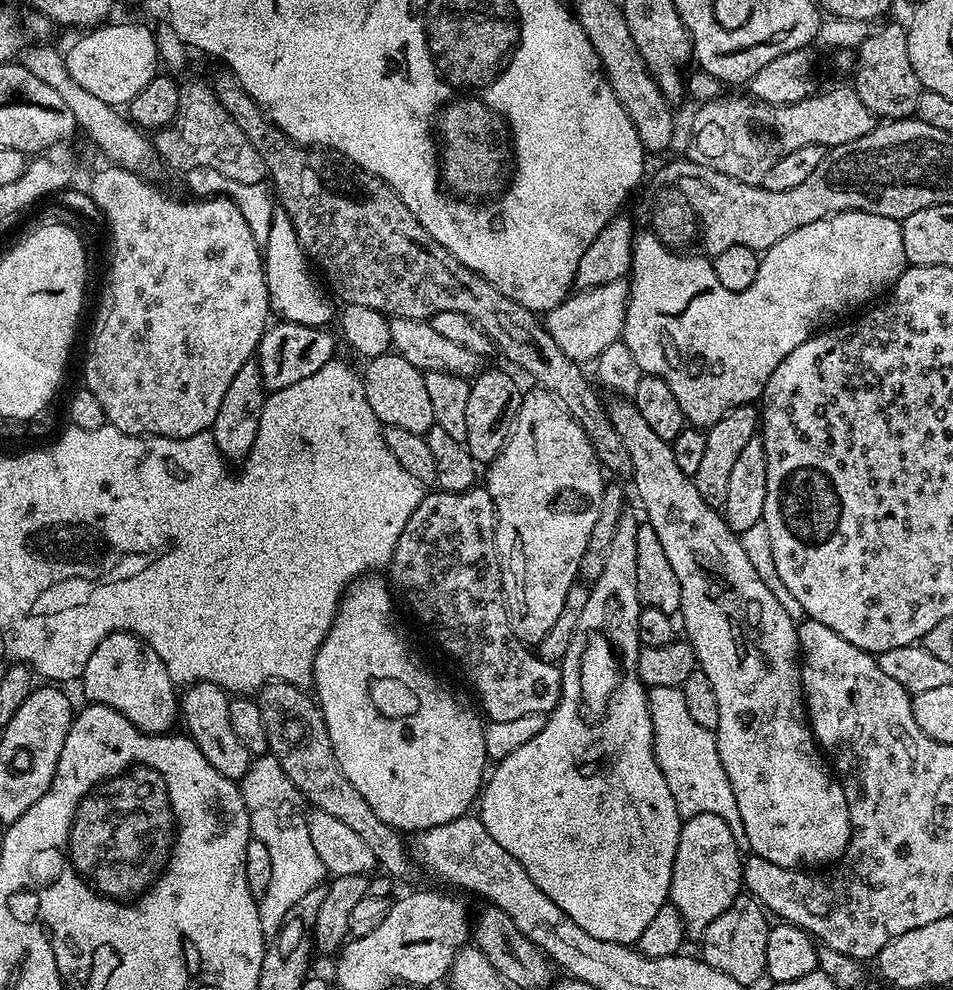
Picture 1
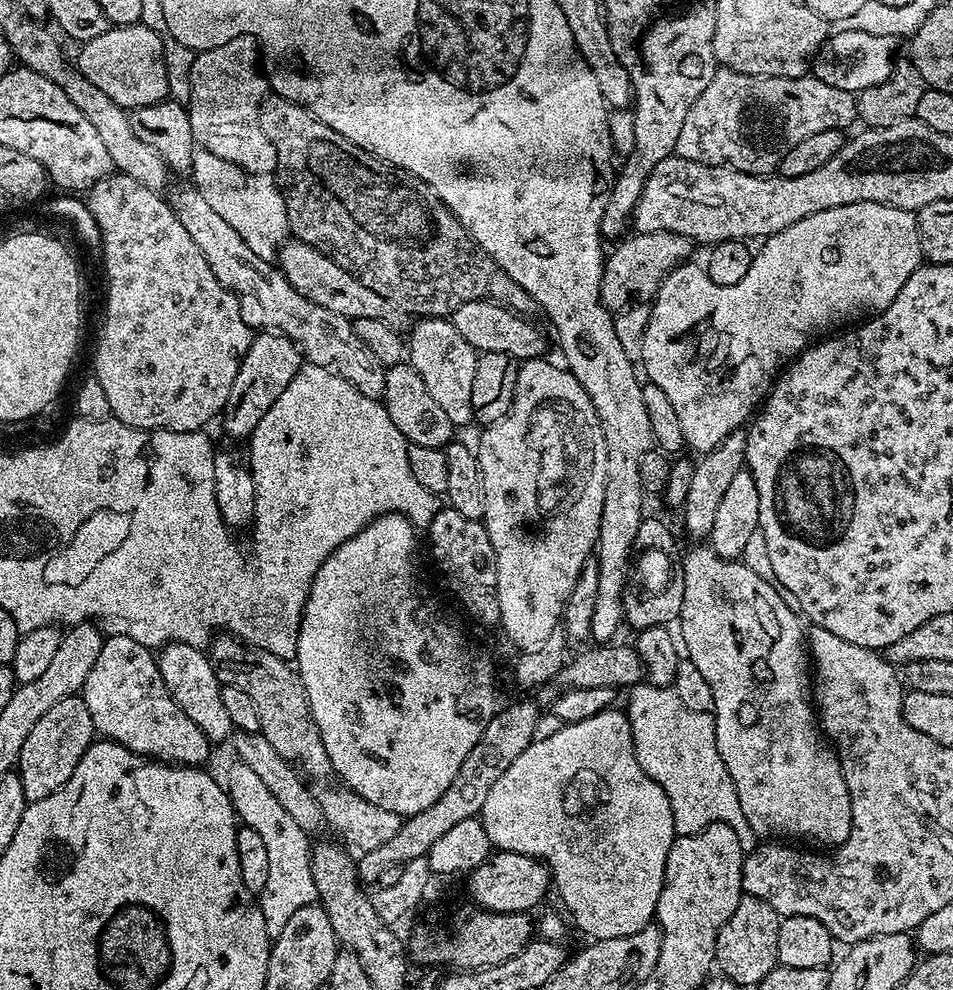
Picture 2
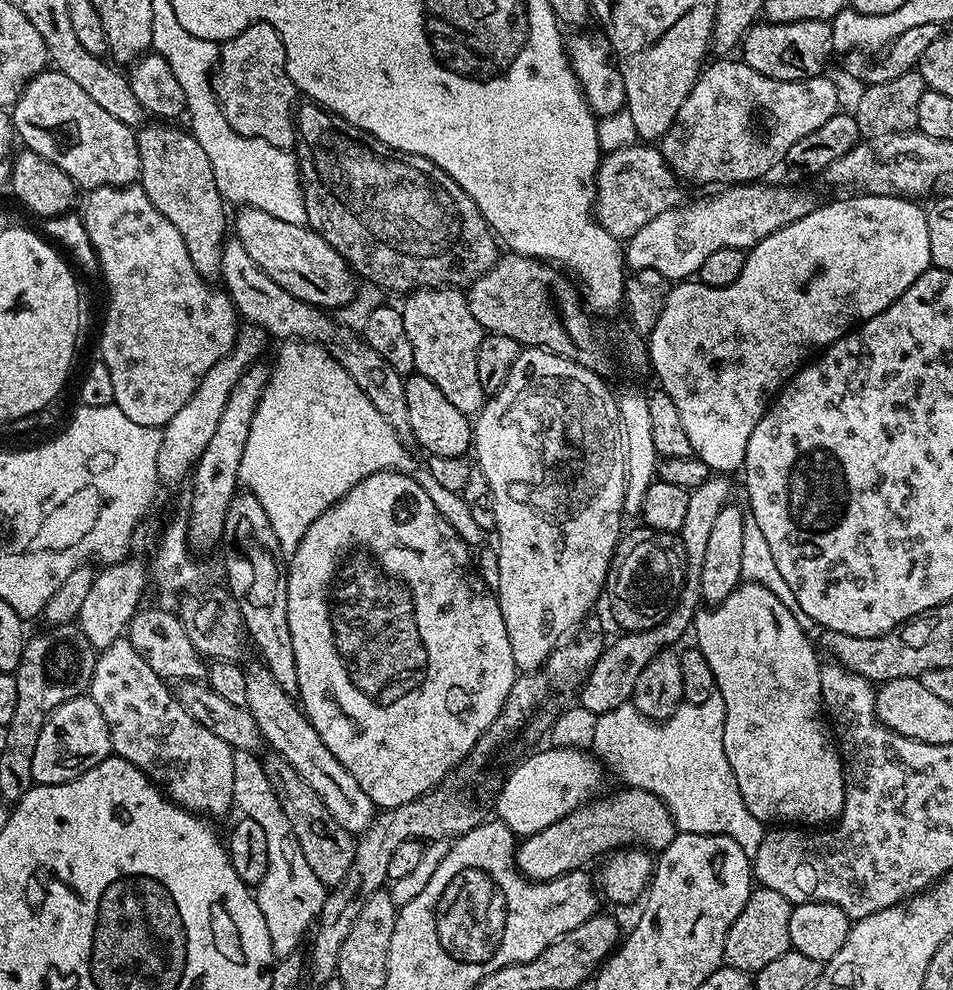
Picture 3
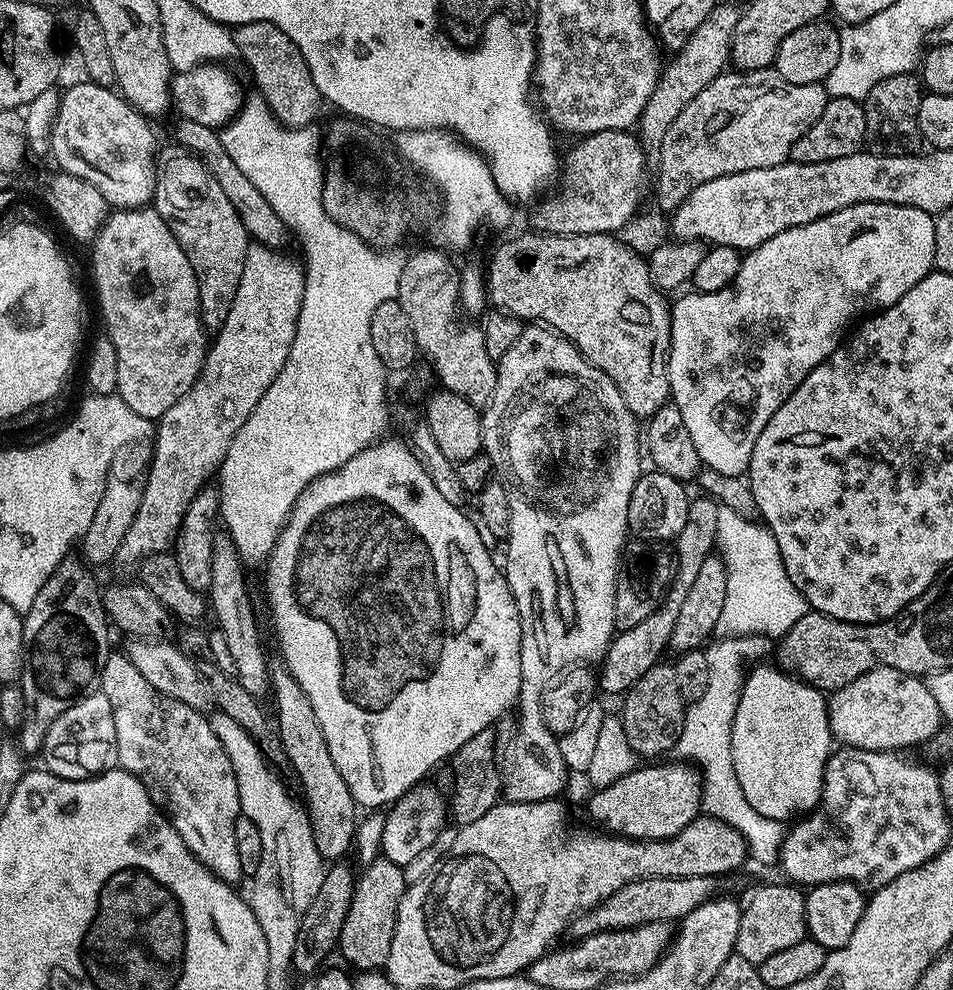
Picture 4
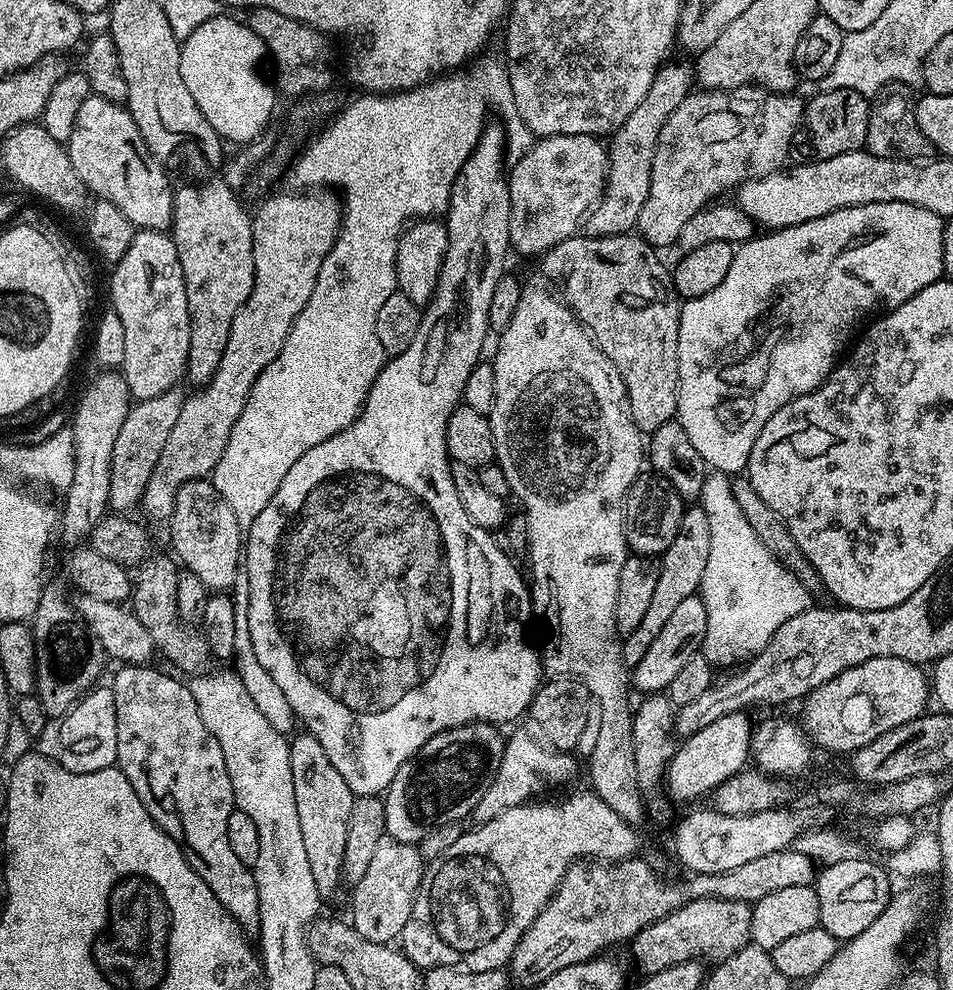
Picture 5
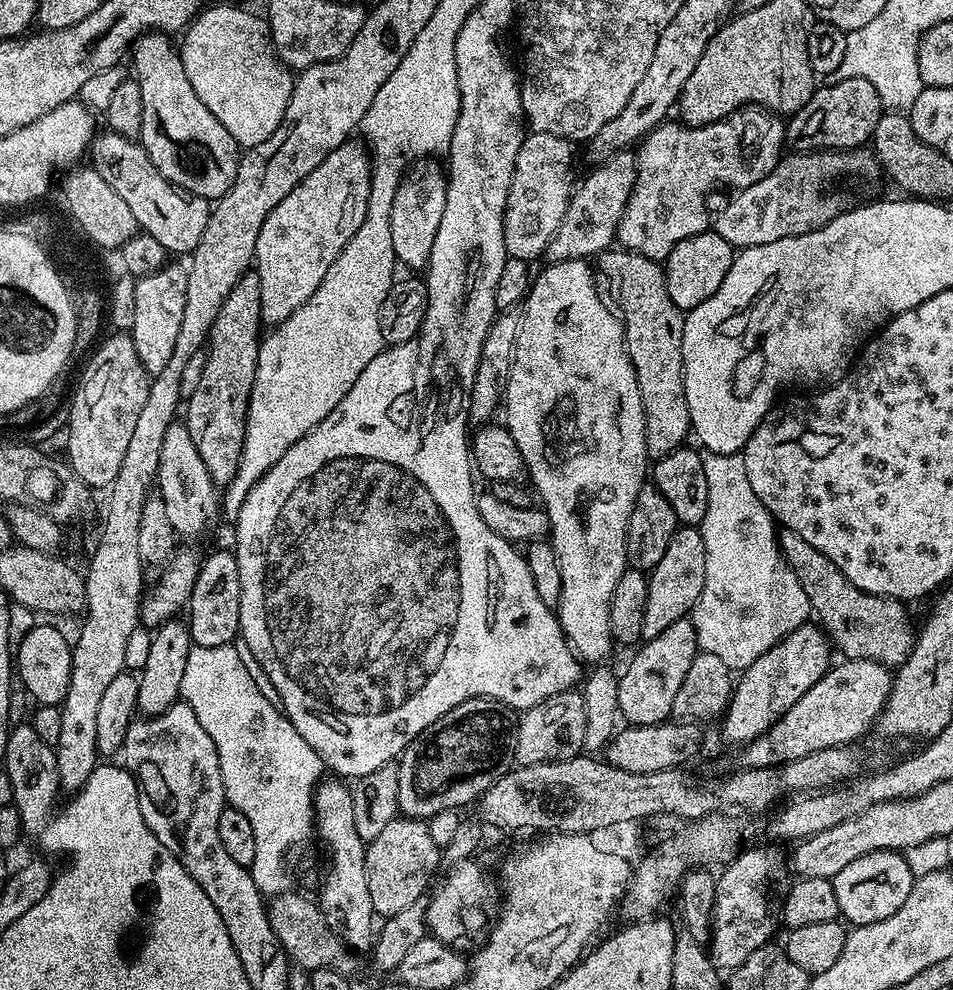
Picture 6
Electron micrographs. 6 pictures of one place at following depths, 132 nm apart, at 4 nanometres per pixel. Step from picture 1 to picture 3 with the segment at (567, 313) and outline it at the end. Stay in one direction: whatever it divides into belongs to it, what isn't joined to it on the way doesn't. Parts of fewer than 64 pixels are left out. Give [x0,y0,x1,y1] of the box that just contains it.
[622,182,806,282]

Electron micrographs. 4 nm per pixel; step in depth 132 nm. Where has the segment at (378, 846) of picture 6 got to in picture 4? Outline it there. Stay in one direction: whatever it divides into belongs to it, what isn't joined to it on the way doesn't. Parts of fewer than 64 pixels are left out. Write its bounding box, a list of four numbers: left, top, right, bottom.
[338,858,406,974]

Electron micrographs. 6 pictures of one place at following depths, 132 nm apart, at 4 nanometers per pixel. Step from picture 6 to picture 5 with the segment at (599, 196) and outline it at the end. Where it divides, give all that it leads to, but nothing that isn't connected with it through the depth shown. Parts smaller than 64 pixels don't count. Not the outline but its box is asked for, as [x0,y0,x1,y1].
[582,63,694,236]

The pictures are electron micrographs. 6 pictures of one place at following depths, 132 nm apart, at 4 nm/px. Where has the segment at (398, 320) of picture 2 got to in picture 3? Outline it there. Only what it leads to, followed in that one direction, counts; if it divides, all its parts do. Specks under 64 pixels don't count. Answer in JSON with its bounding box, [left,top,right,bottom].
[236,210,357,310]

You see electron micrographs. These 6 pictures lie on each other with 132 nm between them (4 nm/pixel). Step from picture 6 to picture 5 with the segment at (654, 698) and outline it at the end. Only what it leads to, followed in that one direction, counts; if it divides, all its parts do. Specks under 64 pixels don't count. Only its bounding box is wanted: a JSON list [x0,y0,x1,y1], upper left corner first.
[630,594,706,694]

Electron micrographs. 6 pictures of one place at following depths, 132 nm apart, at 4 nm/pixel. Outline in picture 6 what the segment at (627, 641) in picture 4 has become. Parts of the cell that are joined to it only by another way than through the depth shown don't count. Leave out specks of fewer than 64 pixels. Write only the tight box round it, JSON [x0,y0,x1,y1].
[643,527,706,639]

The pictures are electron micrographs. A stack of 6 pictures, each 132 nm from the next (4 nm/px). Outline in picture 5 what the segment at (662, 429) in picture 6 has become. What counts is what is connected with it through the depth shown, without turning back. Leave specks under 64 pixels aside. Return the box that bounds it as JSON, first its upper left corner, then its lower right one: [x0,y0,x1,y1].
[543,234,680,434]

